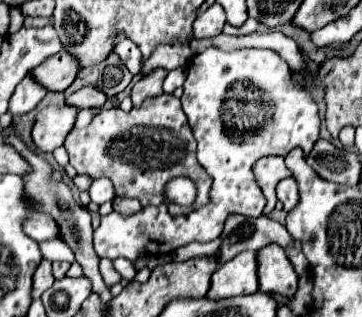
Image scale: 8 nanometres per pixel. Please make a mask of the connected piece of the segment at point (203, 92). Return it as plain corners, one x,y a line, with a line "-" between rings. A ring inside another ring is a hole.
206,49
204,53
194,55
188,63
188,79
184,83
182,105
184,105
182,109
188,117
188,123
194,131
194,137
198,141
198,163
214,179
214,185
210,189
210,203
192,213
177,217
169,214
164,203
159,206
144,207
142,211
130,217
122,217
112,211
110,215
102,217
100,227
94,231
94,249
98,257
108,257
108,259
126,257
130,261
136,261
136,257
146,251
150,253
154,251
156,255
170,253
192,241
200,241
200,243
214,241
222,233
224,221
230,213
260,217
266,205
266,199
252,175
254,161
264,155
286,155
294,147
302,147
304,153
308,155
320,131
320,117
318,117
316,103
306,91
300,89
300,85
292,79
292,71
288,63
272,49
240,49
232,53
-
216,125
222,125
222,131
226,135
214,135

